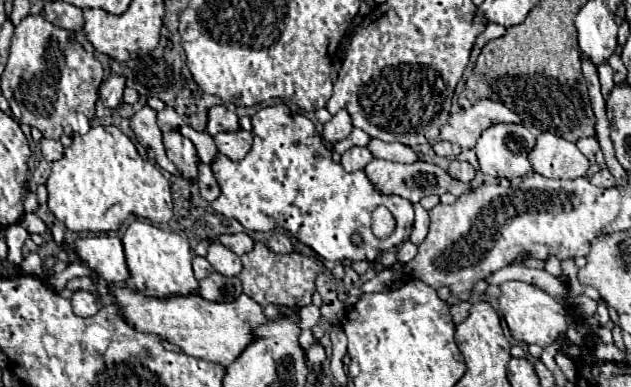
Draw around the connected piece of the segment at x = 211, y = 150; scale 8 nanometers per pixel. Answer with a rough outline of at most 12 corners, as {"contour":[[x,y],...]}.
{"contour":[[187,124],[179,132],[195,144],[199,160],[211,164],[217,148],[207,132]]}

